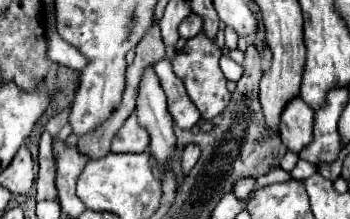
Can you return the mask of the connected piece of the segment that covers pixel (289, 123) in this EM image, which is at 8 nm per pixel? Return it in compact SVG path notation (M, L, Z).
M296 96L286 104L286 110L280 116L278 134L282 142L298 154L308 142L312 142L312 126L314 110L300 96Z

